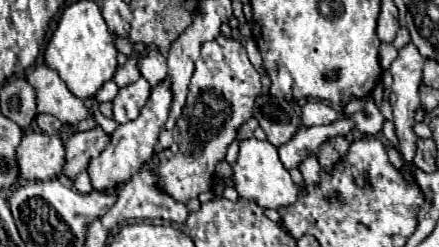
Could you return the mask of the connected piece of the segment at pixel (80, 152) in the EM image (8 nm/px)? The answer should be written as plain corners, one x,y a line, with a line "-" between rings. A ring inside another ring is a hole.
100,127
90,129
86,133
70,135
70,139
66,141
66,163
62,167
62,175
74,181
74,177
88,167
90,159
100,155
106,143
108,135

